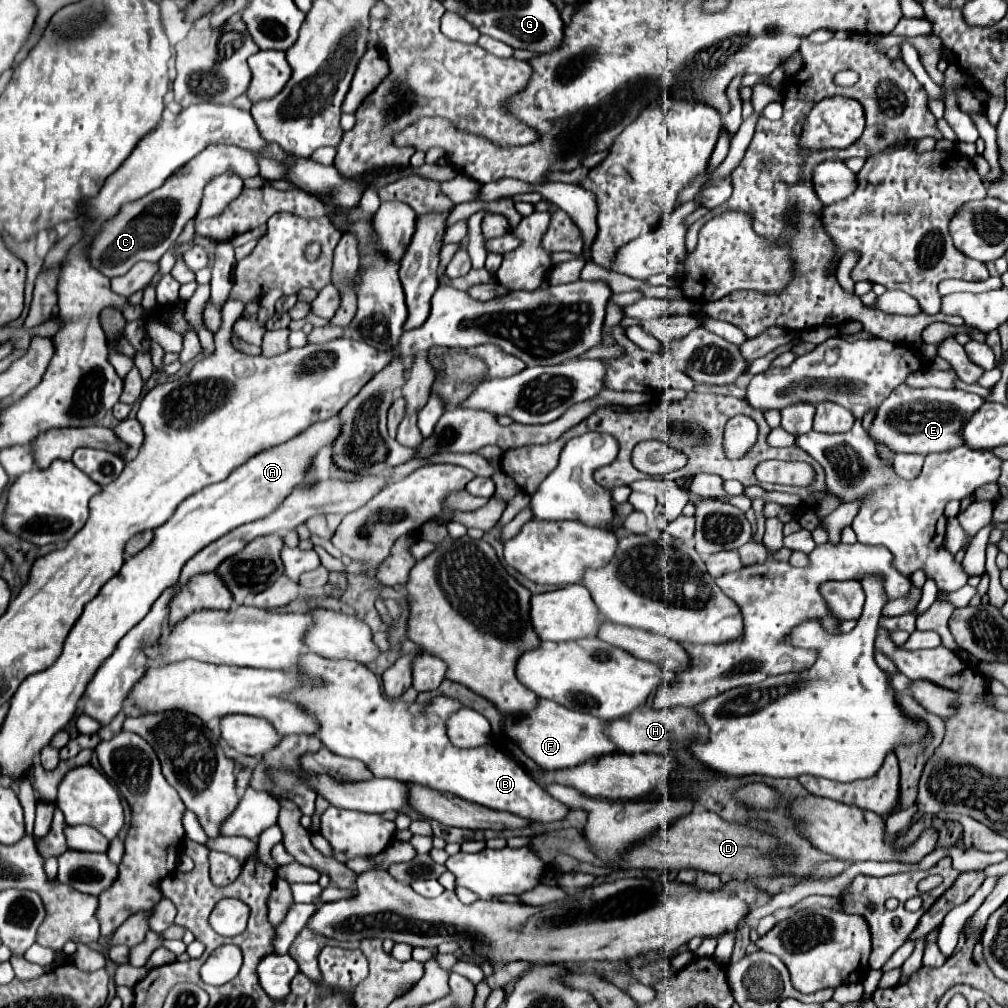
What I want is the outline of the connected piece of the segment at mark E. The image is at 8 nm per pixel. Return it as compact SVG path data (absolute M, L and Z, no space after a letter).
M900 384L892 394L878 406L876 416L870 424L870 438L876 444L888 446L894 454L930 454L946 452L962 446L962 426L968 418L984 404L984 398L964 390L940 390L940 388L910 388Z

